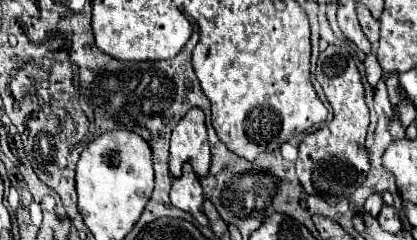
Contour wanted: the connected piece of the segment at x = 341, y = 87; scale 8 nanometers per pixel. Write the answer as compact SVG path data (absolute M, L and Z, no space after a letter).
M329 46L317 58L315 78L321 84L331 108L333 120L323 128L305 136L299 144L297 158L297 178L307 194L329 198L349 198L365 180L371 164L369 152L365 150L365 136L369 126L369 110L363 96L363 84L359 70L351 58L351 54L341 46Z

